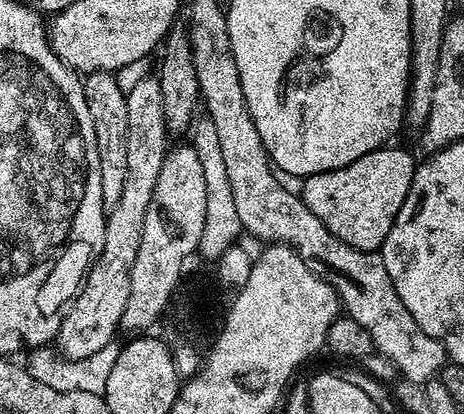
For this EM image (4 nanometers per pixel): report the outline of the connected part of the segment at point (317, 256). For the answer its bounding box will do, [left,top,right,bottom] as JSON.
[189,32,448,386]

